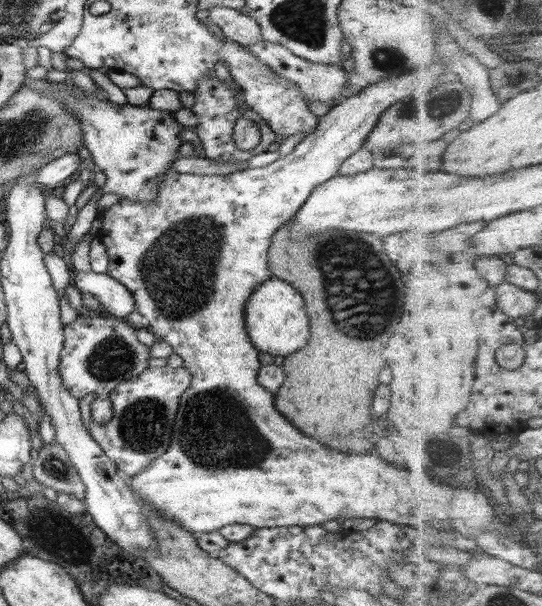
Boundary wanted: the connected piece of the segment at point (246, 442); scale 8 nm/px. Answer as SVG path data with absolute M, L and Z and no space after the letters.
M438 57L439 61L427 67L419 67L411 71L405 71L401 75L393 75L385 80L377 81L359 91L359 93L345 98L338 106L331 108L328 114L318 118L317 126L311 133L301 140L294 147L294 150L285 157L277 159L275 162L261 168L249 168L235 171L234 173L219 176L199 176L198 174L181 174L173 169L163 172L159 183L157 183L157 197L153 201L131 201L121 198L116 204L106 208L101 212L101 225L95 234L100 242L106 247L106 252L109 256L109 266L107 274L111 278L115 278L117 282L121 282L129 292L133 294L137 312L149 321L149 329L153 332L158 341L167 342L172 346L173 352L178 354L183 359L183 367L191 372L191 386L181 394L179 408L174 420L172 439L170 448L159 456L149 466L149 469L143 470L137 477L129 478L128 482L132 488L133 494L137 496L140 504L145 503L147 509L154 508L158 514L162 514L162 518L171 518L177 522L183 529L189 530L190 533L200 532L215 532L223 526L229 524L249 524L255 528L273 528L273 527L309 527L322 526L328 521L339 518L361 518L373 519L373 521L385 520L393 525L404 525L409 527L433 526L439 530L449 530L451 532L461 532L464 538L476 538L471 534L483 535L487 530L489 532L501 532L505 537L520 538L520 529L516 524L505 524L501 518L497 517L497 508L491 504L489 493L481 485L472 484L470 486L459 486L457 482L447 483L434 477L430 472L419 474L419 472L409 472L405 468L397 468L387 464L385 460L381 460L375 454L345 454L345 452L337 452L331 450L323 444L319 444L317 440L301 434L297 427L275 409L274 393L265 390L261 383L257 381L257 375L261 363L259 362L259 351L253 346L247 328L245 326L245 303L249 299L249 295L257 289L257 286L267 281L269 277L273 277L273 272L269 270L269 262L267 262L267 252L271 245L271 237L274 232L282 227L283 224L289 222L290 217L293 217L299 208L305 204L305 201L313 190L320 184L327 182L339 174L339 169L344 160L355 154L367 140L369 132L377 126L377 122L381 119L383 112L387 108L393 106L394 103L400 102L403 98L411 96L411 94L429 94L433 89L440 87L441 76L447 74L451 70L449 65Z

